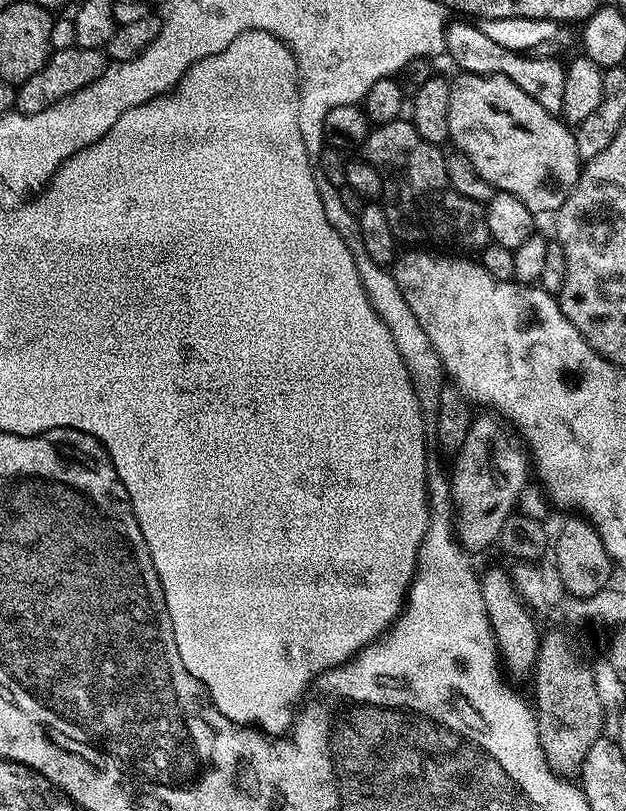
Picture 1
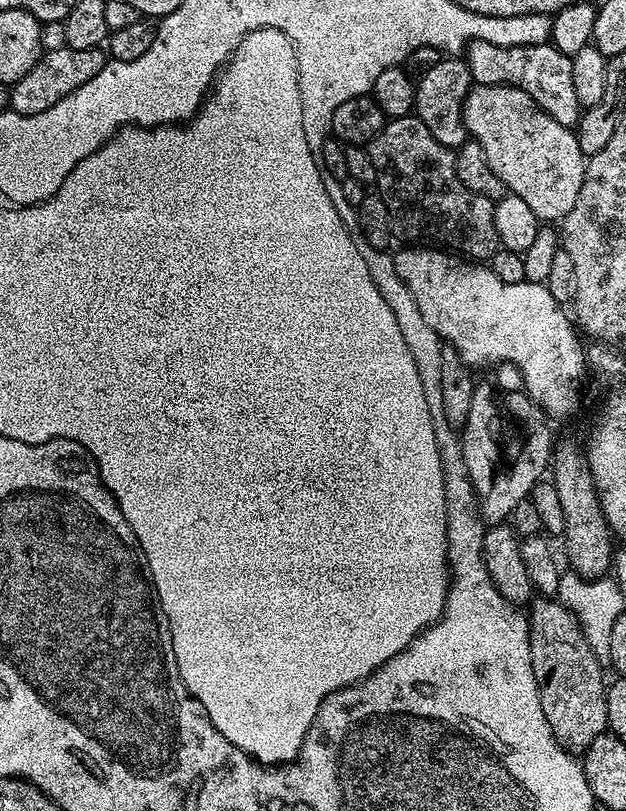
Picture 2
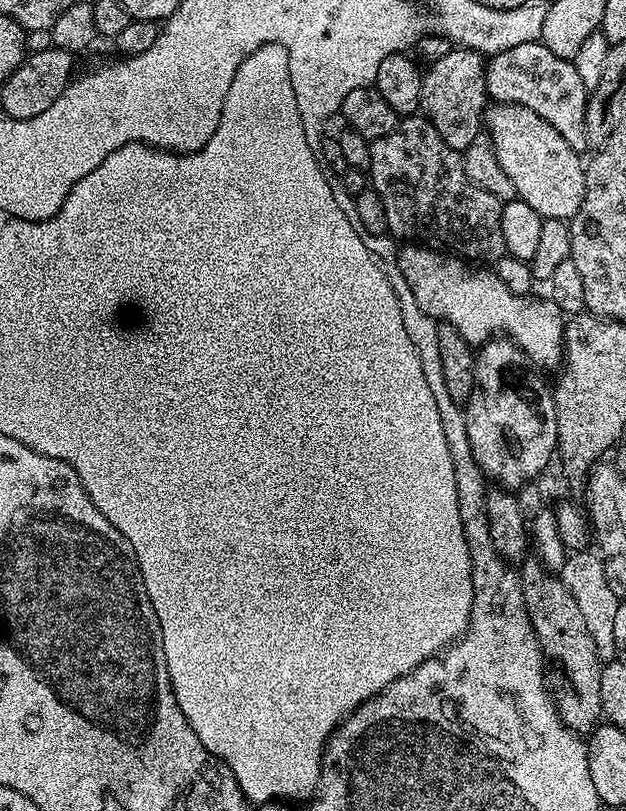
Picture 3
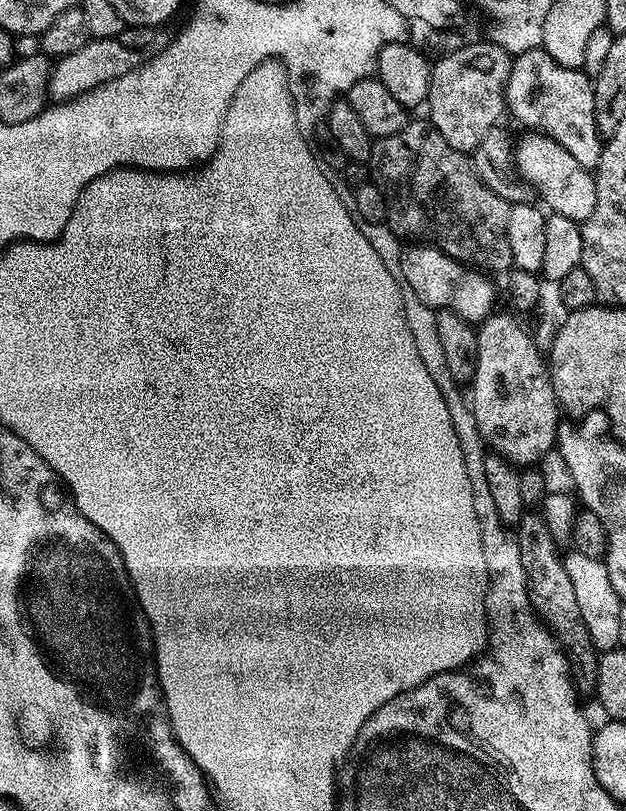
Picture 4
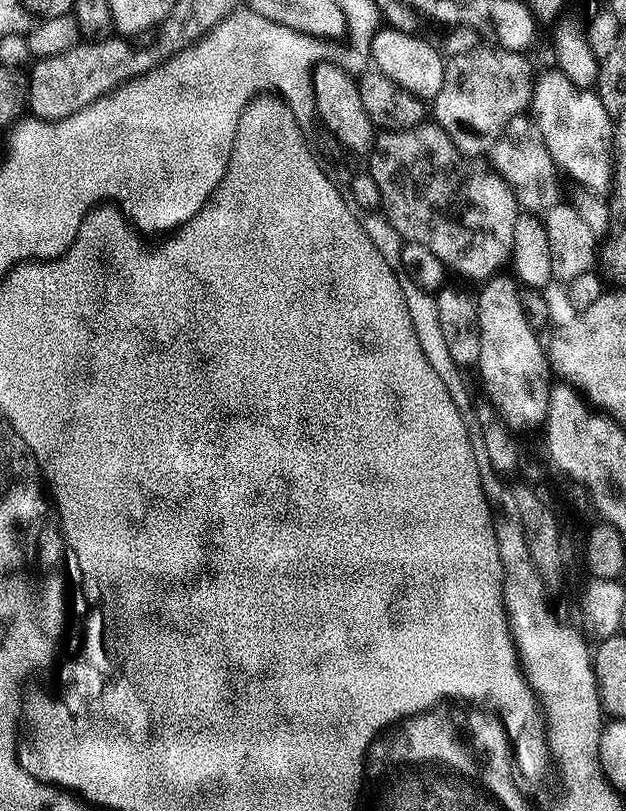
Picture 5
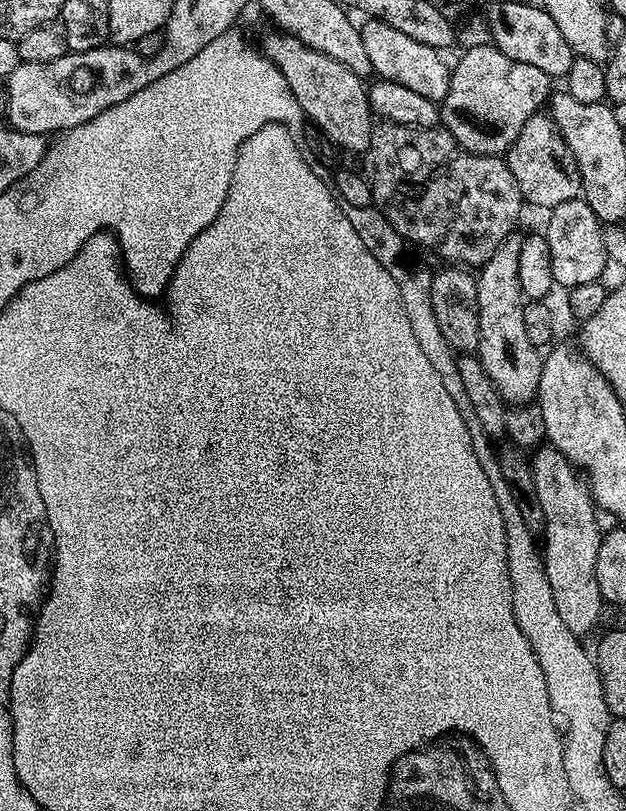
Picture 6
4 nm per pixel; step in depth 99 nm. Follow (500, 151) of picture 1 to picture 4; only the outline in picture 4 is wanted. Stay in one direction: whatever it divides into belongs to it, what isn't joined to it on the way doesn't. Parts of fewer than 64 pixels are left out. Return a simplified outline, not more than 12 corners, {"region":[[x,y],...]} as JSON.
{"region":[[519,137],[516,164],[557,216],[583,222],[596,177],[556,140]]}

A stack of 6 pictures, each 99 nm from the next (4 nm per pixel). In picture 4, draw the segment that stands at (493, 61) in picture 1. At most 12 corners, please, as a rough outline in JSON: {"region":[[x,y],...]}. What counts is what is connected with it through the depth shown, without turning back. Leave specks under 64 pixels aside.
{"region":[[543,47],[515,57],[506,108],[592,170],[593,81]]}

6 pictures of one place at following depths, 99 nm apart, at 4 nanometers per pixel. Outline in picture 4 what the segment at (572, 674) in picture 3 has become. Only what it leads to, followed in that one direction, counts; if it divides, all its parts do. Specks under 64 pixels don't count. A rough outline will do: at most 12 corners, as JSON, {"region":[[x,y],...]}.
{"region":[[544,517],[514,525],[528,597],[574,665],[596,682],[598,652],[583,625],[561,545]]}

